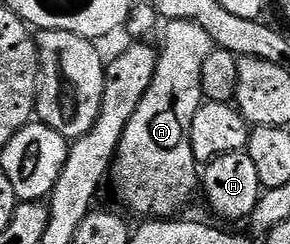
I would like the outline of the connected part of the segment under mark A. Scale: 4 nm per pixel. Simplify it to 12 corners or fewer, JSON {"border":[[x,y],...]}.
{"border":[[171,20],[158,69],[112,165],[142,218],[200,188],[192,118],[214,39]]}

